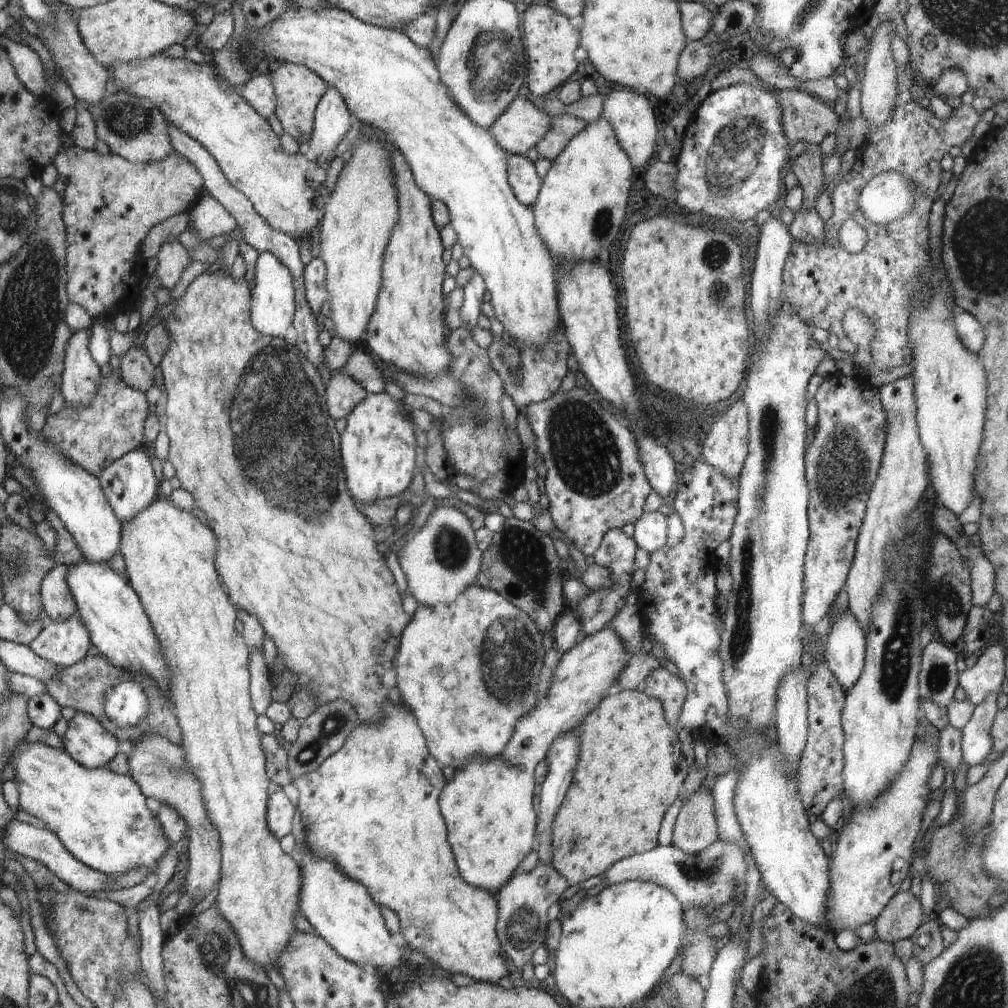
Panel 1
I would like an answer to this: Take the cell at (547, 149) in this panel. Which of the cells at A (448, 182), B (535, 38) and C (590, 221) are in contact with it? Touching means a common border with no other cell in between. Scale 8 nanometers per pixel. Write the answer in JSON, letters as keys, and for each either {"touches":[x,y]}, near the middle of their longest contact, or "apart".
{"A":"apart","B":"apart","C":{"touches":[569,141]}}

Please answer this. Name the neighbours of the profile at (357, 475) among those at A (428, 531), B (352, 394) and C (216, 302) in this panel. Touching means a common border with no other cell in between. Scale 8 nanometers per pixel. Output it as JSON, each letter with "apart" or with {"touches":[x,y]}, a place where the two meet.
{"A":"apart","B":{"touches":[355,405]},"C":{"touches":[343,466]}}

